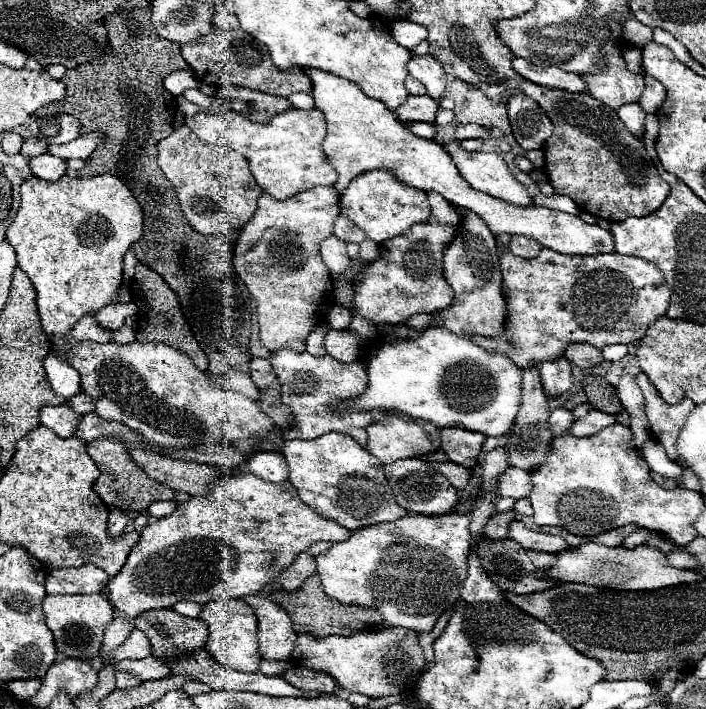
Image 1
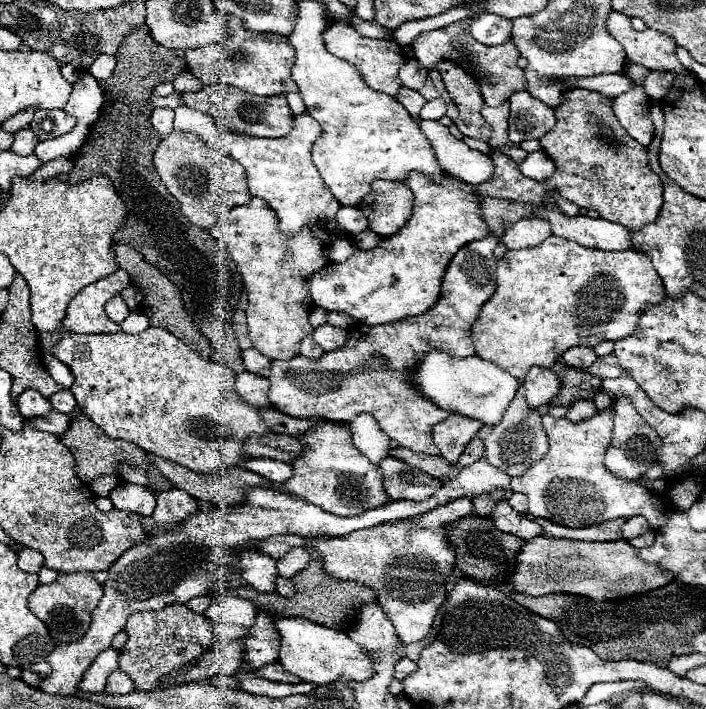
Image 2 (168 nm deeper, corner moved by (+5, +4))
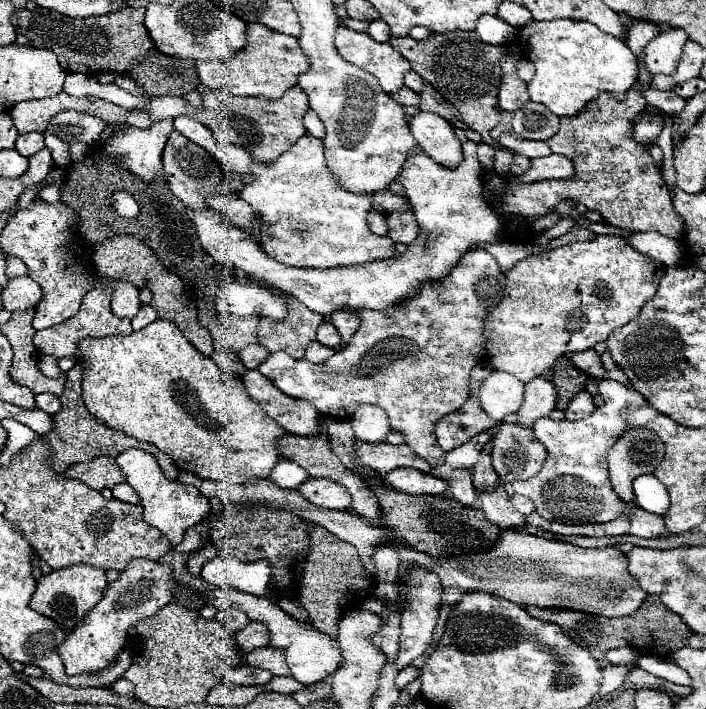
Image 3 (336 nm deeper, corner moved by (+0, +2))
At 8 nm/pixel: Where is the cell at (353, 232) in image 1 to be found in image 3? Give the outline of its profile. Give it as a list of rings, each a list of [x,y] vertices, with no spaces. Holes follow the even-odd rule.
[[[374,210],[368,214],[368,226],[370,226],[370,230],[372,230],[376,236],[386,236],[386,234],[388,234],[388,226],[386,226],[384,214],[378,214],[378,212],[374,212]]]

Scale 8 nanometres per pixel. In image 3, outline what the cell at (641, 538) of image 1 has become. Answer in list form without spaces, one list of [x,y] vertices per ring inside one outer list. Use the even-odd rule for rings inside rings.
[[[634,508],[628,512],[630,518],[630,534],[634,536],[642,536],[642,538],[658,538],[666,532],[664,520],[660,516],[654,516],[642,508]]]

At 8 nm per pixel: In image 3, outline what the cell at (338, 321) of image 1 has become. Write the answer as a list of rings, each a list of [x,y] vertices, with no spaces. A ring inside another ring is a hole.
[[[338,310],[338,312],[332,314],[332,324],[338,328],[338,332],[340,332],[340,336],[342,336],[342,348],[344,348],[344,346],[348,346],[350,338],[352,338],[354,332],[358,330],[360,318],[358,318],[358,314],[352,312],[352,310],[348,310],[348,312]]]

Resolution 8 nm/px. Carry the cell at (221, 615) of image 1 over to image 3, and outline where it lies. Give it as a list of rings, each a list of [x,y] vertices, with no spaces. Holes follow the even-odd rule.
[[[226,608],[226,610],[218,610],[216,612],[216,618],[220,620],[220,624],[224,626],[224,628],[244,628],[248,622],[250,622],[250,618],[244,614],[244,612],[240,612],[240,610],[236,610],[236,608]]]

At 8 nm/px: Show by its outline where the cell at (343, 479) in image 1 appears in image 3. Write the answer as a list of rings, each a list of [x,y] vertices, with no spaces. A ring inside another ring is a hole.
[[[308,478],[306,482],[300,484],[298,490],[306,500],[322,508],[350,510],[350,504],[352,504],[348,490],[328,478]]]

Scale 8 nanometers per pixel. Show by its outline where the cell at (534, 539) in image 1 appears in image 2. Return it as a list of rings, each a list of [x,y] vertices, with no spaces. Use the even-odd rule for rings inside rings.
[[[499,502],[495,506],[495,512],[493,512],[493,522],[495,526],[501,530],[501,532],[507,532],[507,534],[515,534],[523,540],[533,540],[537,536],[543,536],[543,530],[537,522],[525,518],[525,514],[519,514],[515,512],[507,502]]]

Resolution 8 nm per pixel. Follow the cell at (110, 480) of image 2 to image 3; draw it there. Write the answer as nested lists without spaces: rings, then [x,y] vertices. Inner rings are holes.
[[[98,456],[90,462],[80,462],[80,464],[72,464],[64,476],[68,478],[78,478],[84,484],[88,484],[94,490],[102,490],[102,488],[114,488],[116,484],[124,482],[126,476],[120,472],[116,460],[112,456]]]

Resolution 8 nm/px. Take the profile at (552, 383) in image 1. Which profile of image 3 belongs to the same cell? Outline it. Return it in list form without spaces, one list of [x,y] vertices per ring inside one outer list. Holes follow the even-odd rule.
[[[542,376],[526,382],[526,394],[524,394],[524,404],[516,412],[518,416],[518,426],[522,428],[532,428],[532,424],[538,418],[548,416],[556,408],[556,390],[554,384]]]

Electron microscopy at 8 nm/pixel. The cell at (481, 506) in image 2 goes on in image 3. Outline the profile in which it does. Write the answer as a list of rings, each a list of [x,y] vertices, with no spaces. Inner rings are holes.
[[[484,450],[480,452],[480,458],[472,468],[472,482],[478,490],[492,490],[494,484],[498,484],[498,474],[494,472],[490,454]]]

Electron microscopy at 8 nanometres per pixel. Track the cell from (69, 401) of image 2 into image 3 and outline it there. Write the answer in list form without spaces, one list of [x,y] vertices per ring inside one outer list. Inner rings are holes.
[[[38,394],[34,400],[36,400],[36,408],[48,412],[50,416],[54,416],[54,412],[60,412],[60,400],[58,400],[58,396]]]

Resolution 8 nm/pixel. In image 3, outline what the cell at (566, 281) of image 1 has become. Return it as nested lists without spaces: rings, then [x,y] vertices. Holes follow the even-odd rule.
[[[596,236],[586,242],[566,244],[538,256],[520,260],[506,274],[506,292],[500,306],[486,318],[484,336],[488,340],[488,356],[494,370],[514,374],[522,382],[530,382],[550,370],[554,360],[566,352],[580,352],[606,340],[610,332],[630,322],[640,308],[656,294],[666,266],[636,252],[622,236]]]

